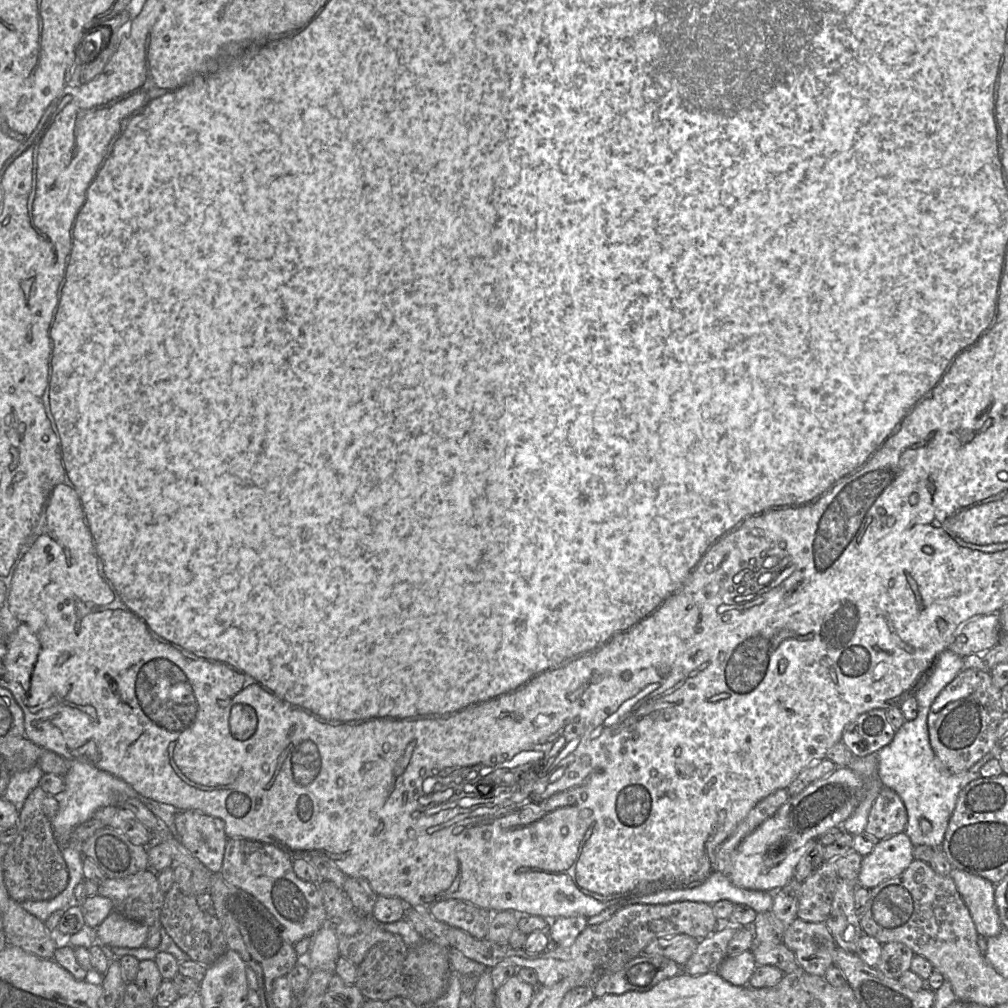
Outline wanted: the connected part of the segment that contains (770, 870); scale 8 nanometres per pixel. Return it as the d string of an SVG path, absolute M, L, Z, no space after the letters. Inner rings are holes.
M836 767L825 778L808 785L795 796L790 796L777 812L758 826L737 847L733 869L728 875L731 882L749 890L768 891L771 896L792 878L797 864L811 842L829 829L842 826L861 800L863 782L849 767Z

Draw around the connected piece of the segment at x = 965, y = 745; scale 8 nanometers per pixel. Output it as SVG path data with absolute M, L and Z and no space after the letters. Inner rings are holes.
M963 669L935 699L928 714L931 747L953 773L969 770L989 752L999 750L997 729L1006 715L1003 690L995 686L991 671Z

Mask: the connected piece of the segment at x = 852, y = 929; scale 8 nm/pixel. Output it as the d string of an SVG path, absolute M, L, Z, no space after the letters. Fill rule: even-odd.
M840 879L834 894L826 926L838 947L856 953L857 943L864 934L855 910L857 883Z

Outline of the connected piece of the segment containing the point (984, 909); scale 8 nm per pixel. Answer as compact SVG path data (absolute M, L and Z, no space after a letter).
M952 869L950 877L967 906L977 933L993 937L1003 928L995 905L995 884L980 876Z

